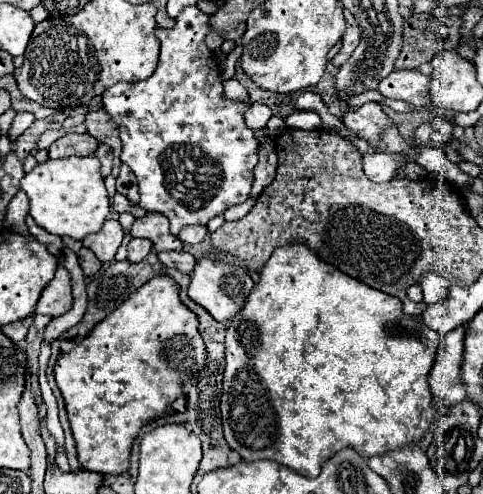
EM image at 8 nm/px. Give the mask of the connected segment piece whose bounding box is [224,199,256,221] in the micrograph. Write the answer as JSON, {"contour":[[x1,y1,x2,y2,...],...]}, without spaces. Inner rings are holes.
{"contour":[[246,199,244,203,240,203,240,205,236,205,236,207,232,207,230,211,226,211,224,213,224,217,226,217,226,221,234,221,234,219,240,219,240,217,244,217,252,207,254,207,254,203,256,203,256,199]]}

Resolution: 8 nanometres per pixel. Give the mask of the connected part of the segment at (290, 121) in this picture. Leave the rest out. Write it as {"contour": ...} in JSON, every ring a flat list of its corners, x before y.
{"contour":[[302,109,302,111,296,111,290,117,286,117,286,125,290,129,318,129,318,127,322,127,322,121,320,121,318,113]]}

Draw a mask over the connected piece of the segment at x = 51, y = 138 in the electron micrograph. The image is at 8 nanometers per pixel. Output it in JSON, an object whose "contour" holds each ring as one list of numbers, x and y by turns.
{"contour":[[60,129,60,131,46,131,46,133,40,137,38,147,40,147,40,149,48,149,56,139,60,139,60,137,66,135,66,133,68,133,66,129]]}

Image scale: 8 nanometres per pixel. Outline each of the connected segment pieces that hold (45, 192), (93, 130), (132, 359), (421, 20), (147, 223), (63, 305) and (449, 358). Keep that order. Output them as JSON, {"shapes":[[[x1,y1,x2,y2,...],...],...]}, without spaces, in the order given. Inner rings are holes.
{"shapes":[[[74,155,56,161,48,159,46,163,40,163,30,173,26,173,20,185,30,199,30,215,52,235,84,239,90,233,98,233,108,217,110,197,104,187,104,177,100,175,100,161,94,155]],[[104,109,98,111,90,111,86,117,86,127,88,133,94,135,94,139,98,139,98,143,106,143,114,149,114,169,112,175,118,175,120,169,120,151,122,151,122,141,118,137,118,127,114,125,114,121,104,113]],[[166,275,150,279,110,313,106,321,100,321,70,353,58,357,54,379,66,405,82,469,102,475,122,475,130,467,130,451,138,431,158,419,182,395,184,381,204,365,206,347,198,333,198,319,182,305,178,291,180,287]],[[410,15,404,25,404,47,396,59,396,69,418,69,434,55,456,49,460,39,460,17]],[[146,213,144,217,138,217,134,225,130,227,132,237,144,237,150,239,154,245,154,251,180,251,182,241,174,235,170,235,168,221,162,217,162,213]],[[58,265,54,279,46,285,46,289,42,291,38,299,36,313,60,317,62,313,72,309,72,303,74,303,74,297,72,297,72,287,70,287,70,273,62,265]],[[456,327,442,339,436,365,430,371,430,387,434,393,434,407,438,417,444,417,454,403,466,399,466,387,460,383,460,365,464,353,464,327]]]}

